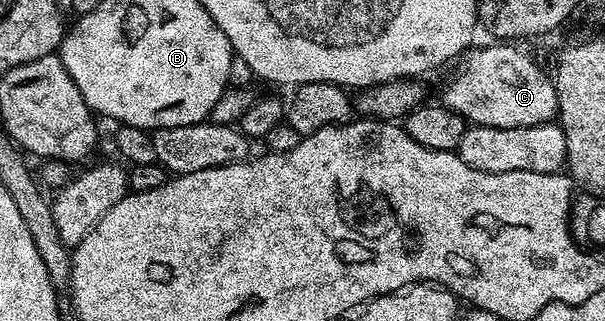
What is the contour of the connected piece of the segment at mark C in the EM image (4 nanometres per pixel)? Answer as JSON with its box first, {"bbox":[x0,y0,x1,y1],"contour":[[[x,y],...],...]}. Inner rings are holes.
{"bbox":[440,44,558,128],"contour":[[[494,44],[498,46],[482,46],[471,49],[465,55],[466,63],[462,71],[446,86],[440,98],[441,105],[448,107],[462,118],[480,126],[496,128],[528,128],[536,124],[554,122],[558,112],[558,93],[554,87],[554,79],[545,74],[528,55],[517,50],[514,44]]]}

